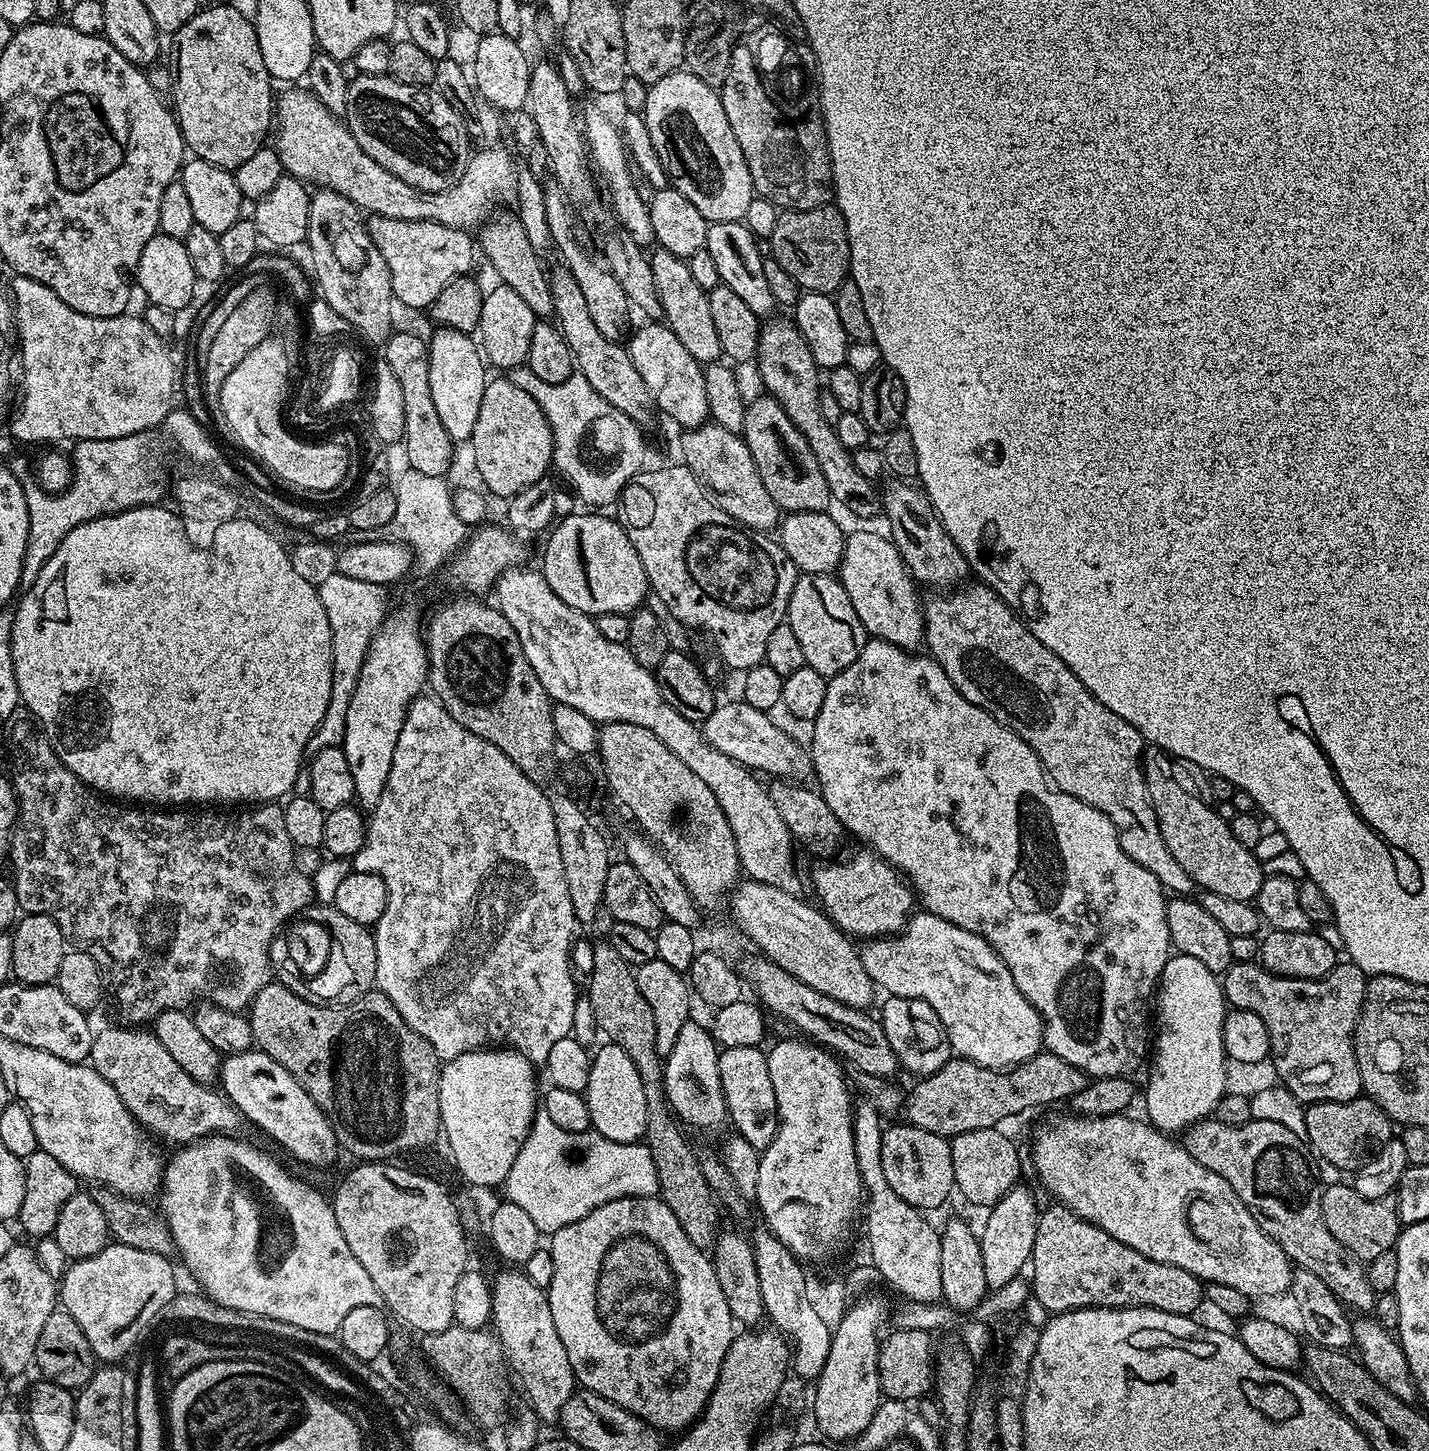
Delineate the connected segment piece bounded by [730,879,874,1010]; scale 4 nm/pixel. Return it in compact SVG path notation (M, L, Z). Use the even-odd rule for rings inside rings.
M745 879L737 883L731 893L732 916L736 924L757 944L759 951L778 966L782 967L794 978L806 982L806 986L814 986L814 990L822 990L829 998L834 998L851 1008L871 1009L874 985L870 974L866 974L866 966L862 966L857 945L845 933L840 931L833 920L815 903L807 904L799 895L786 893L778 886L766 886L757 880Z

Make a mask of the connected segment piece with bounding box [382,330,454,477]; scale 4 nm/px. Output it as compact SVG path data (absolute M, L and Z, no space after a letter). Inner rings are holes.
M393 331L382 345L382 358L390 362L390 370L402 386L402 399L406 405L406 430L403 442L410 466L418 474L434 474L447 477L452 468L452 448L454 442L442 426L442 418L434 407L434 398L430 395L430 358L428 357L428 340L416 332Z

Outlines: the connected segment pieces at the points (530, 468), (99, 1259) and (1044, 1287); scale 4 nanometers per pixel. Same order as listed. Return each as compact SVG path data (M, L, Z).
M507 378L489 379L485 383L470 447L476 455L476 468L484 479L483 487L493 497L510 498L518 494L541 479L545 475L544 467L553 463L552 432L546 414L530 394L514 386Z
M110 1242L100 1251L98 1254L94 1254L90 1258L85 1260L74 1260L67 1265L64 1272L64 1276L58 1281L58 1304L63 1311L70 1314L70 1318L74 1318L74 1322L78 1322L78 1326L82 1326L82 1334L86 1334L86 1342L90 1342L92 1347L92 1353L100 1362L120 1362L124 1355L127 1354L128 1348L124 1345L124 1332L127 1334L134 1334L141 1324L143 1319L146 1318L146 1314L149 1312L155 1312L156 1308L166 1306L173 1303L177 1299L176 1297L176 1272L172 1269L173 1261L167 1256L162 1254L150 1254L150 1250L134 1250L134 1246L126 1246L125 1244L117 1244Z
M1059 1202L1049 1203L1041 1211L1030 1272L1031 1268L1031 1295L1048 1314L1073 1312L1075 1308L1157 1308L1192 1316L1204 1300L1205 1285L1197 1276L1130 1250L1130 1246L1110 1238L1106 1230L1081 1220Z

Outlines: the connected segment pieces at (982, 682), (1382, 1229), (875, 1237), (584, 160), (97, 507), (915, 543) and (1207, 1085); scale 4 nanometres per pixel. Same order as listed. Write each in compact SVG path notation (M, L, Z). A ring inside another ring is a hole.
M968 582L959 590L947 594L936 594L932 601L923 605L924 644L932 659L942 666L946 678L974 706L986 710L1002 726L1014 730L1038 754L1040 765L1051 783L1060 792L1070 794L1090 806L1094 806L1116 827L1120 833L1120 845L1126 855L1142 870L1150 870L1158 878L1161 888L1176 896L1191 897L1197 891L1194 878L1182 870L1174 854L1166 850L1166 838L1158 826L1154 806L1150 802L1148 787L1144 781L1142 757L1146 747L1143 736L1130 726L1114 710L1102 706L1090 690L1028 628L1027 624L1012 611L1008 603L983 582Z
M1351 1183L1332 1184L1320 1193L1322 1202L1322 1222L1326 1222L1326 1230L1338 1238L1350 1254L1354 1254L1362 1261L1378 1258L1378 1254L1386 1254L1396 1247L1396 1240L1400 1237L1401 1223L1396 1205L1395 1195L1384 1196L1380 1200L1362 1198L1358 1190L1352 1188Z
M867 1102L859 1103L853 1111L852 1129L855 1160L858 1162L861 1187L866 1193L864 1215L870 1262L878 1268L883 1281L902 1294L903 1299L920 1303L937 1302L942 1298L939 1229L933 1227L919 1209L910 1206L890 1189L890 1182L882 1169L881 1134L884 1126L880 1114Z
M548 62L536 63L531 67L531 80L530 86L527 90L526 110L531 114L532 118L538 127L539 132L539 145L550 162L552 170L552 180L561 186L588 186L594 180L592 171L592 164L589 154L587 152L587 141L583 137L583 131L578 123L578 118L574 116L574 94L566 88L566 82L562 81L562 76L557 65L552 65Z
M147 435L127 436L126 438L110 438L109 440L82 440L75 445L70 452L72 462L72 484L65 492L55 494L44 491L40 487L39 480L30 471L30 464L24 460L11 461L10 467L13 474L20 479L20 485L24 487L26 494L26 510L30 522L30 534L26 546L26 558L24 569L20 575L21 585L32 584L42 570L42 566L54 554L54 550L74 530L74 526L82 526L91 520L97 520L103 516L115 516L118 512L125 512L131 508L143 508L157 503L160 496L160 472L156 469L156 460L152 457L152 444Z
M897 478L891 482L893 484L882 488L882 512L883 515L888 515L888 520L892 523L891 539L900 551L913 580L917 585L929 584L936 588L932 590L952 590L963 585L970 576L966 558L962 550L958 550L954 538L946 534L946 526L942 526L940 515L929 502L923 487Z
M1169 955L1154 993L1154 1047L1150 1052L1152 1069L1148 1072L1148 1085L1142 1088L1144 1108L1148 1111L1147 1123L1160 1132L1180 1134L1199 1120L1209 1119L1229 1091L1222 1040L1225 1011L1226 1001L1221 977L1206 970L1206 966L1198 962L1198 958Z

